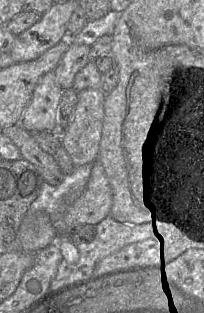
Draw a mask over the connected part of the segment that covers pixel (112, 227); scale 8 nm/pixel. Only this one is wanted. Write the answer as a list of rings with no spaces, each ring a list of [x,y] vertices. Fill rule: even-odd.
[[[107,216],[93,225],[95,225],[94,236],[87,241],[74,241],[69,237],[69,234],[56,237],[56,242],[59,243],[61,261],[50,284],[51,292],[70,286],[67,285],[67,282],[76,284],[93,279],[93,269],[101,259],[126,245],[149,238],[156,227],[151,223],[126,224],[113,219],[111,216]]]

